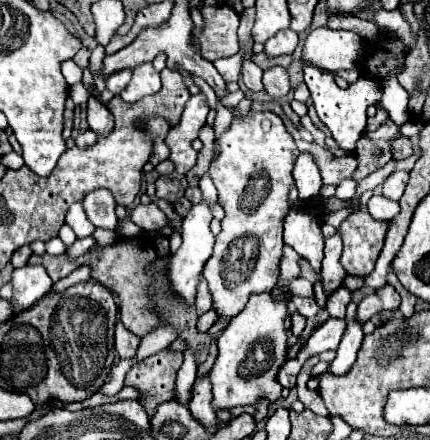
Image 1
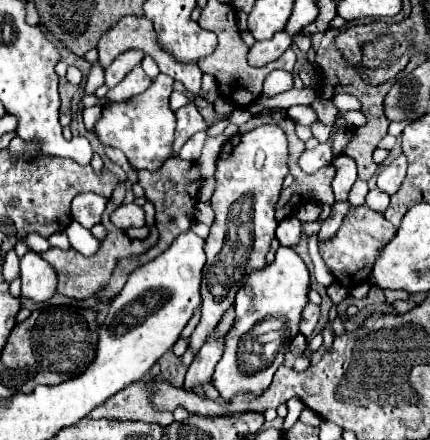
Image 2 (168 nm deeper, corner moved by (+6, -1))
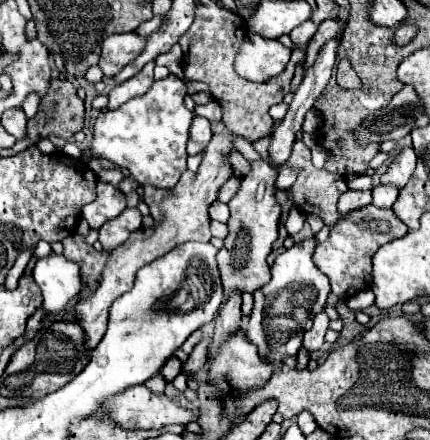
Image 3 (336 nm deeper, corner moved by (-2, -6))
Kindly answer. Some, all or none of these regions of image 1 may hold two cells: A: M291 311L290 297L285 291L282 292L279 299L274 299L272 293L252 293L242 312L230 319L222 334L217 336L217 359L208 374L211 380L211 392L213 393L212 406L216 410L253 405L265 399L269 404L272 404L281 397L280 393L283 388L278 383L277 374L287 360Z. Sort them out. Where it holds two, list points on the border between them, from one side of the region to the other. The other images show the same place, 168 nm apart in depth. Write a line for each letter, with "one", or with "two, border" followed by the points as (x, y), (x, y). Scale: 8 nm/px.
A: one

